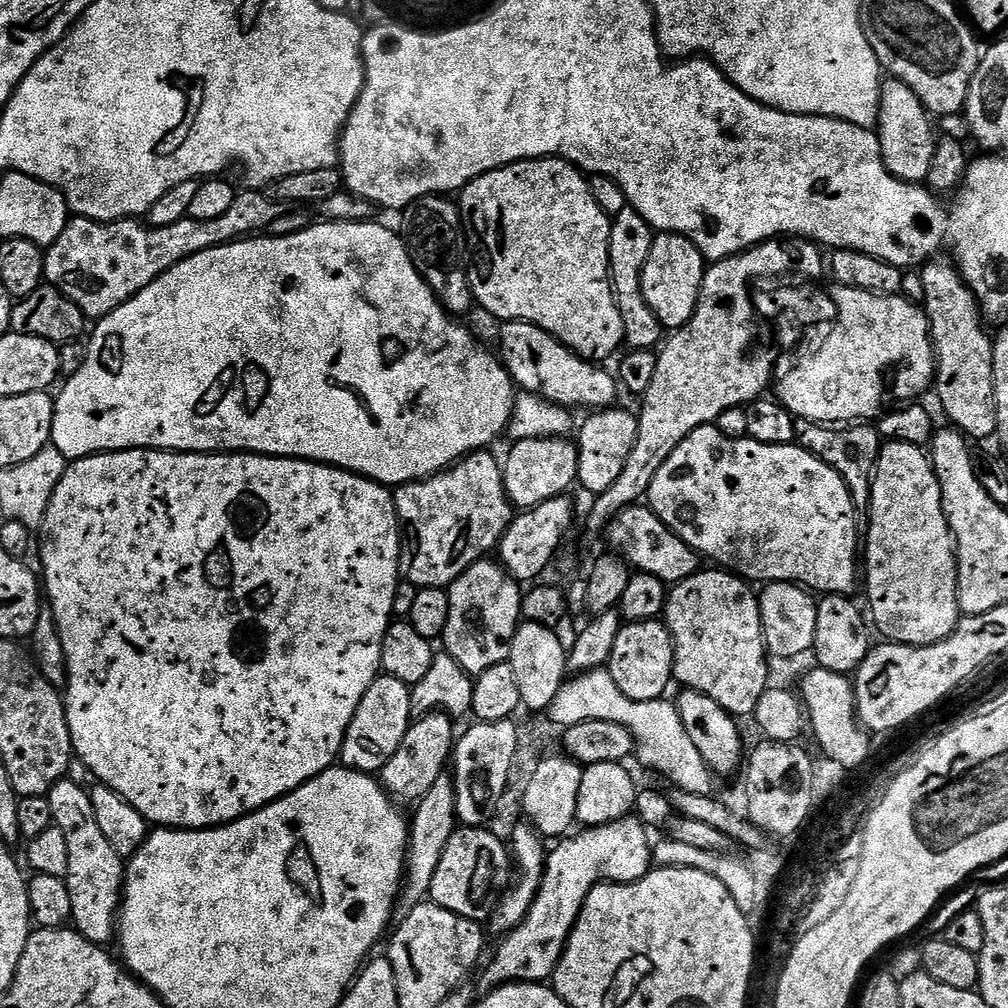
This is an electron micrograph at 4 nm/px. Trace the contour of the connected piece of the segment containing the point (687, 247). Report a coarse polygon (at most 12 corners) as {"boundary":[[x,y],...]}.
{"boundary":[[677,232],[653,235],[642,294],[665,330],[690,322],[704,255]]}

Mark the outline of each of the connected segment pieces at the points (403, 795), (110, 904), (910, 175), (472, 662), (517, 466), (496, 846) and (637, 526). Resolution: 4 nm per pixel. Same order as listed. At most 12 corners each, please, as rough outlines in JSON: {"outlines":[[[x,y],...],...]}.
{"outlines":[[[447,712],[413,719],[382,783],[418,802],[445,775],[458,739]],[[72,778],[48,791],[68,843],[71,923],[108,946],[118,932],[125,857]],[[901,80],[882,84],[880,154],[899,180],[927,181],[938,135]],[[485,558],[446,591],[442,644],[469,676],[508,663],[524,592]],[[568,438],[518,440],[502,471],[527,510],[577,483]],[[484,826],[450,834],[428,895],[491,917],[514,879],[510,848]],[[646,506],[609,521],[612,549],[667,584],[699,571],[700,556]]]}

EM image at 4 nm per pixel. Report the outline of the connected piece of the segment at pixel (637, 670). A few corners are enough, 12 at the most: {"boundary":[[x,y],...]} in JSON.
{"boundary":[[660,620],[628,622],[606,671],[634,702],[659,700],[676,647]]}

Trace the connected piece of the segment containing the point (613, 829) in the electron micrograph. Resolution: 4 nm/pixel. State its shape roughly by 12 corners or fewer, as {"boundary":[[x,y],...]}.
{"boundary":[[639,819],[561,839],[481,989],[556,973],[590,890],[654,867]]}

